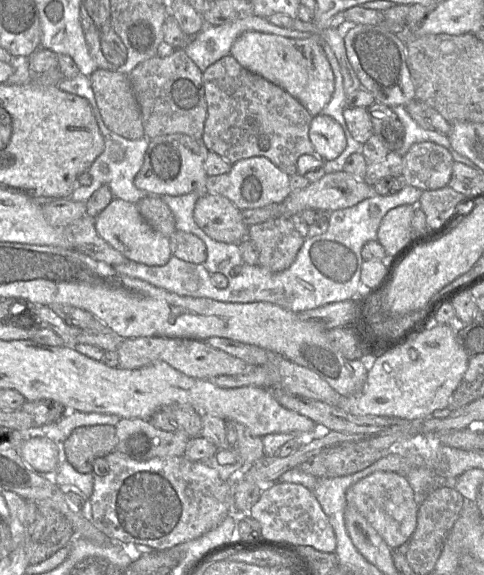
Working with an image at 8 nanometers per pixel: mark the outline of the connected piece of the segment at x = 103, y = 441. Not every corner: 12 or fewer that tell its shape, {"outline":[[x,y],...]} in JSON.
{"outline":[[81,426],[65,440],[76,471],[116,450],[114,426]]}

